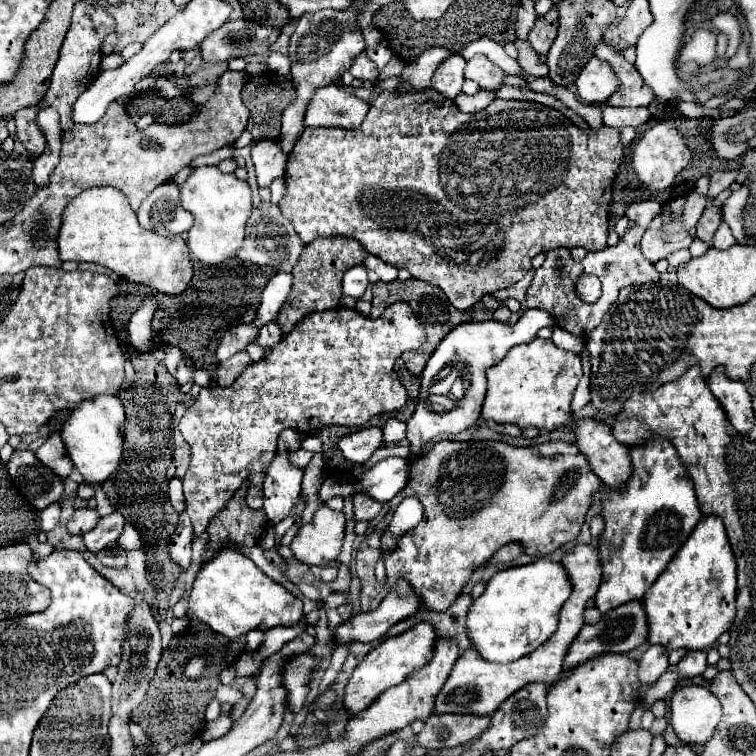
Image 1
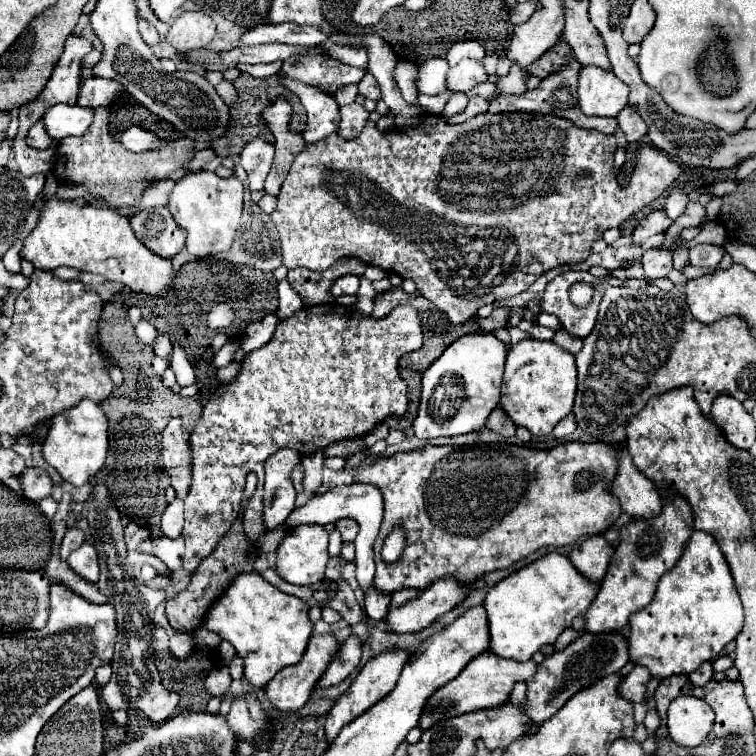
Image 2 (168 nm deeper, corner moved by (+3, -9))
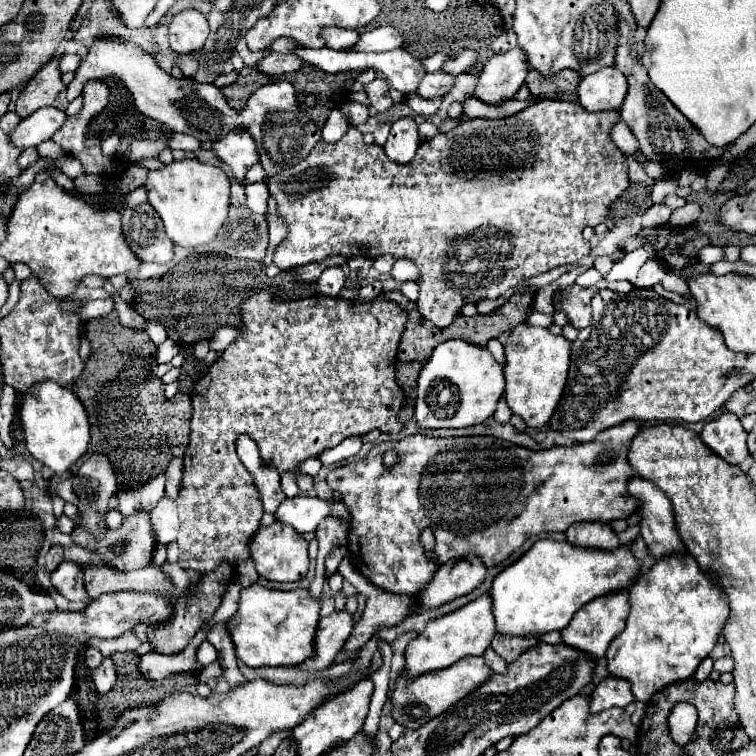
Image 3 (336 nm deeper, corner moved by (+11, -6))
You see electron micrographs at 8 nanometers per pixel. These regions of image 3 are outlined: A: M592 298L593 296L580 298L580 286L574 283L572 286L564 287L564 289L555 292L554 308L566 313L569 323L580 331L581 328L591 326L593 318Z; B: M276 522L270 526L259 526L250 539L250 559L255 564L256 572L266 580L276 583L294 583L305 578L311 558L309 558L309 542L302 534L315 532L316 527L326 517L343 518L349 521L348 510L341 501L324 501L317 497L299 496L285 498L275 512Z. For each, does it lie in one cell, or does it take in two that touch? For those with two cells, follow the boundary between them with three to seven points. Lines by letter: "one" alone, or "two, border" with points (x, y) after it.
A: one
B: two, border (276, 521), (290, 525), (301, 534)

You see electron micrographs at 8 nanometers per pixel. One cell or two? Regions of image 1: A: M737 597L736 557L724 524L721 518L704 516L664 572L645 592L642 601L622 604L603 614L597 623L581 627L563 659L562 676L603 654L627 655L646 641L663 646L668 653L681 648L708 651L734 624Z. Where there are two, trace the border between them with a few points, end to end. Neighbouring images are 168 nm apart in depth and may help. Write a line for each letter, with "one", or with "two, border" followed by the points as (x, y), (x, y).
A: two, border (642, 601), (641, 605), (646, 617), (648, 640)

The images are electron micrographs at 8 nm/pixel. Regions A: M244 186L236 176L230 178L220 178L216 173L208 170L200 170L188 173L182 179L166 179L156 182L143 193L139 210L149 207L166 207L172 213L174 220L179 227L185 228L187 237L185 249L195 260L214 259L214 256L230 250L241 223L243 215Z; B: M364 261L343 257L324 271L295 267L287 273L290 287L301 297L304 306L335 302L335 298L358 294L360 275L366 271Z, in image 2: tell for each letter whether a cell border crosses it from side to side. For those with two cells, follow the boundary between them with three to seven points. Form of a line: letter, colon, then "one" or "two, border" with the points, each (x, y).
A: two, border (176, 179), (171, 188), (167, 205)
B: two, border (358, 274), (356, 272), (342, 274), (330, 289), (334, 298)

